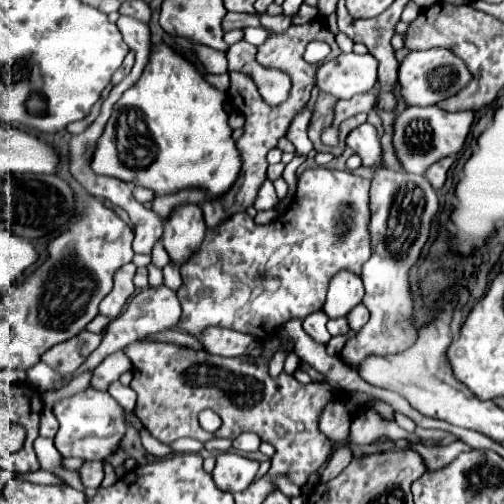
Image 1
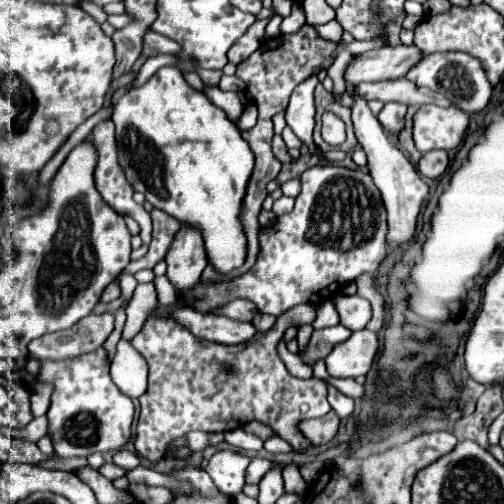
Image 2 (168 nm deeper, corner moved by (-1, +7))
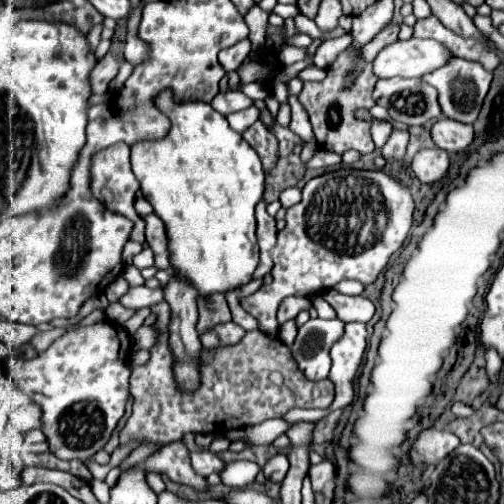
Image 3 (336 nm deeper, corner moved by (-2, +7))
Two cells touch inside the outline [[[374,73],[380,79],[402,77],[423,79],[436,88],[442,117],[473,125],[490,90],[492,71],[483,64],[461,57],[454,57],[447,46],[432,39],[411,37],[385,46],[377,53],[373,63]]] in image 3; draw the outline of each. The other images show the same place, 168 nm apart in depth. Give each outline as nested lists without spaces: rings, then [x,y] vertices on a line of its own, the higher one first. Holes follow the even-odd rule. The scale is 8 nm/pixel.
[[[411,37],[385,46],[377,53],[374,73],[380,79],[402,77],[422,79],[454,59],[447,46],[432,39]]]
[[[454,57],[450,60],[450,63],[430,72],[430,74],[426,74],[422,79],[436,88],[442,117],[473,125],[477,121],[481,107],[490,90],[493,73],[477,61]]]

